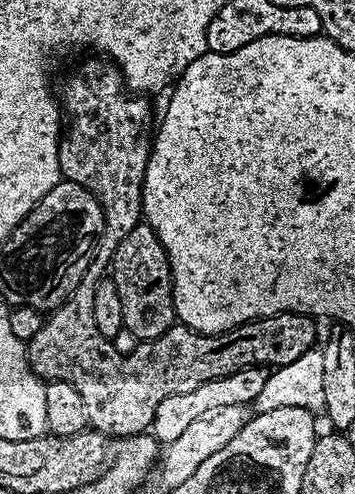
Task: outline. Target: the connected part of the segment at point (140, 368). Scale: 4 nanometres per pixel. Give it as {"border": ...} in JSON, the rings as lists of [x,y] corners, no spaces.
{"border":[[[107,58],[96,59],[100,60],[86,61],[85,64],[82,65],[81,68],[78,69],[64,84],[64,100],[62,96],[62,108],[67,115],[69,112],[72,117],[70,117],[69,120],[67,117],[66,127],[63,129],[60,137],[58,162],[60,163],[60,174],[63,179],[74,182],[86,190],[90,190],[90,194],[94,194],[94,198],[98,198],[98,206],[102,206],[102,214],[104,215],[102,234],[96,237],[96,248],[92,251],[92,260],[86,266],[82,278],[78,278],[78,286],[74,286],[74,290],[70,290],[68,297],[66,297],[63,302],[52,311],[47,319],[45,319],[42,330],[38,330],[38,334],[34,334],[34,338],[27,341],[26,351],[28,354],[28,365],[32,368],[32,373],[34,373],[35,376],[40,377],[40,379],[45,382],[50,380],[70,382],[70,386],[74,386],[74,390],[78,390],[78,395],[81,396],[82,403],[86,406],[86,418],[88,419],[88,423],[95,431],[100,432],[103,436],[109,438],[123,438],[125,436],[138,436],[147,433],[149,429],[151,429],[152,423],[154,422],[154,410],[158,410],[158,402],[162,402],[162,398],[170,398],[174,394],[190,394],[190,390],[198,390],[198,386],[202,386],[202,382],[214,382],[218,378],[226,378],[238,370],[258,368],[261,366],[269,370],[275,370],[282,366],[286,366],[290,362],[298,362],[298,358],[302,358],[302,354],[306,354],[306,350],[310,350],[317,343],[317,321],[311,316],[300,316],[296,312],[283,312],[277,316],[265,316],[263,320],[252,320],[249,324],[238,324],[235,328],[230,329],[229,332],[219,332],[213,336],[195,332],[193,328],[173,326],[164,331],[158,338],[137,343],[135,350],[125,356],[118,354],[118,350],[114,350],[114,346],[109,337],[98,334],[98,326],[94,326],[94,290],[96,289],[96,284],[98,281],[105,279],[106,273],[109,271],[112,263],[114,250],[118,250],[118,242],[122,242],[122,238],[126,238],[126,234],[130,234],[130,230],[134,226],[138,226],[142,223],[142,217],[144,215],[142,190],[144,189],[144,175],[146,174],[146,166],[148,165],[148,153],[152,150],[150,133],[154,128],[154,116],[152,120],[152,108],[144,101],[147,99],[145,99],[143,95],[137,94],[126,87],[124,75],[122,75],[119,68],[117,68],[111,60]]]}

